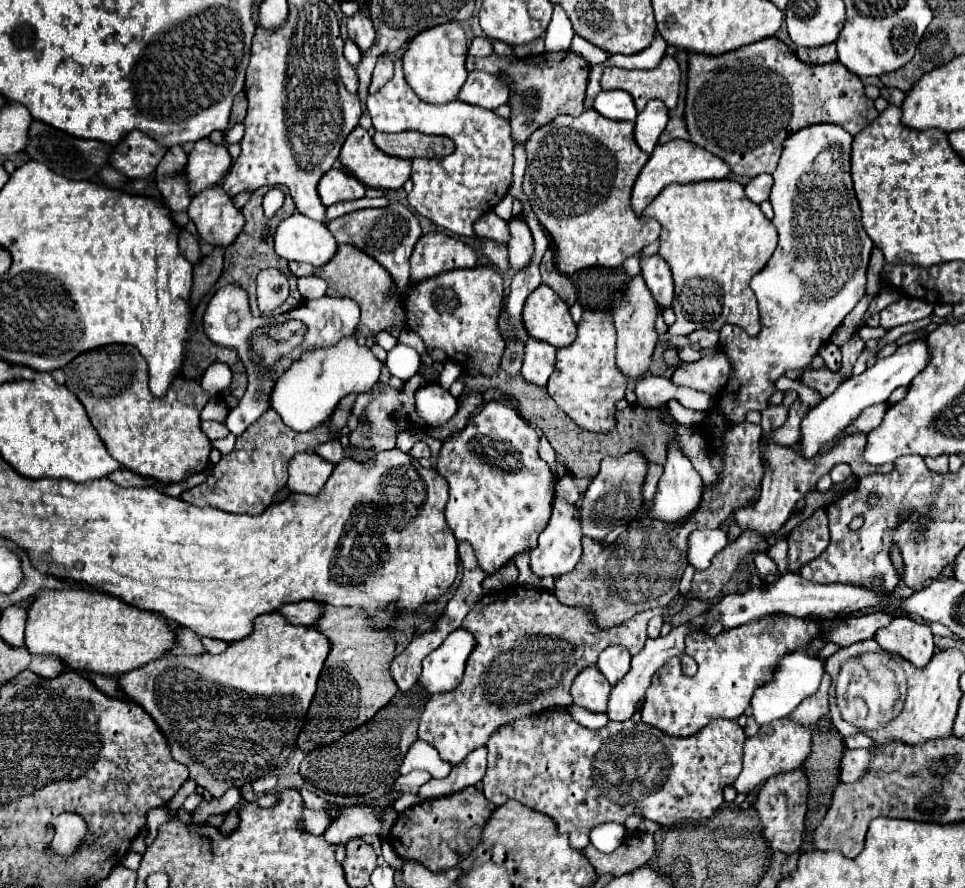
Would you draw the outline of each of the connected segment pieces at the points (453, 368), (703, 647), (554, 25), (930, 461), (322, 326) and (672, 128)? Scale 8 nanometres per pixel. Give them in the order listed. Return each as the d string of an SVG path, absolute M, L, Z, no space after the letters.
M449 360L444 364L444 369L439 376L439 384L449 390L450 386L457 380L463 371L462 366L455 364L455 362Z
M789 616L763 618L717 636L709 636L703 630L691 630L685 638L685 652L695 658L699 666L697 674L693 678L683 676L677 656L665 662L647 688L647 698L641 706L643 722L669 736L693 736L711 720L735 720L749 708L757 686L763 686L769 678L773 678L773 668L777 668L777 662L781 662L785 654L807 650L817 636L817 622L805 622Z
M555 6L551 24L549 24L547 34L545 34L545 52L569 50L569 44L571 44L573 36L575 36L575 32L571 28L571 22L567 20L565 10L559 8L559 6Z
M939 456L939 458L925 458L925 464L927 464L933 472L939 472L939 474L949 472L949 466L947 466L947 456Z
M229 284L217 290L217 294L211 298L207 312L205 312L205 334L219 346L231 348L239 354L245 372L247 372L247 392L227 416L227 428L235 436L241 436L247 426L257 422L261 414L269 410L269 394L281 374L271 374L271 370L287 370L291 362L295 362L301 354L309 350L319 350L325 346L335 346L341 338L355 336L357 324L359 324L359 306L351 298L317 298L307 300L301 308L287 312L287 314L275 314L275 316L263 316L255 318L249 308L247 292L241 290L237 284Z
M671 118L665 132L661 134L659 142L669 142L669 140L675 140L675 138L689 140L689 132L687 132L687 126L685 126L683 118Z

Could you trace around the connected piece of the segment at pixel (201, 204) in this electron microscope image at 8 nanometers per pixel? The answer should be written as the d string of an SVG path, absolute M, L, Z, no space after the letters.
M219 184L193 196L187 212L195 222L199 236L215 246L229 246L245 222L241 208L233 202L233 196L225 194Z

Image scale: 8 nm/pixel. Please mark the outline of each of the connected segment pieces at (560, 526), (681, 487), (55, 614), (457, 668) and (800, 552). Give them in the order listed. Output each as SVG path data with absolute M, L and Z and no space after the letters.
M553 500L553 514L551 520L547 524L547 528L539 534L539 544L533 552L529 552L531 556L531 570L533 574L537 574L539 578L545 576L553 576L559 578L561 574L567 574L569 570L573 570L581 558L581 526L579 526L579 518L581 512L575 504L569 504L565 500Z
M669 444L669 456L667 456L667 462L665 462L665 472L663 472L661 482L657 486L655 500L653 500L651 508L641 506L638 514L647 512L649 516L663 520L663 522L669 522L669 524L681 522L681 520L689 518L689 514L693 514L693 510L697 510L697 506L701 504L701 494L703 494L701 476L695 472L689 458L683 456L683 452L677 448L677 444Z
M41 590L41 594L37 594L27 608L25 646L33 656L57 656L71 670L79 670L81 674L121 676L133 668L141 668L147 662L161 658L173 646L173 632L165 618L141 608L133 608L131 604L125 604L105 592Z
M457 628L455 632L451 632L445 642L423 660L419 686L431 696L457 688L473 646L475 640L467 630Z
M823 508L815 510L801 526L797 526L789 536L789 570L797 572L809 560L815 560L829 546L827 514Z

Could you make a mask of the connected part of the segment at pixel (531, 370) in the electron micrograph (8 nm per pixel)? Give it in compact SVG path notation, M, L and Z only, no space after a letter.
M527 340L525 348L525 360L521 374L527 382L533 382L535 386L545 386L553 368L555 368L555 348L541 340Z

